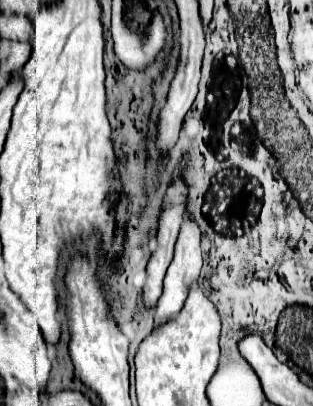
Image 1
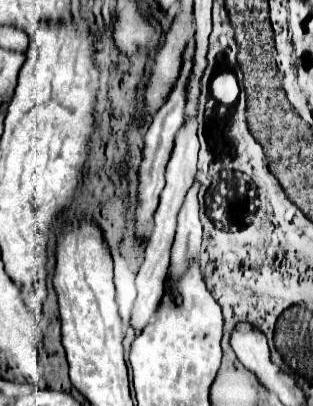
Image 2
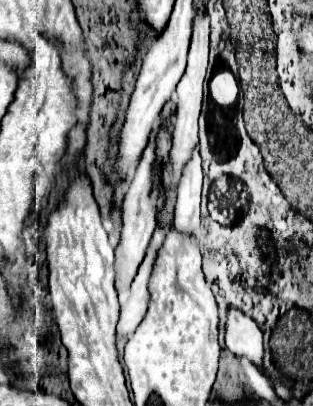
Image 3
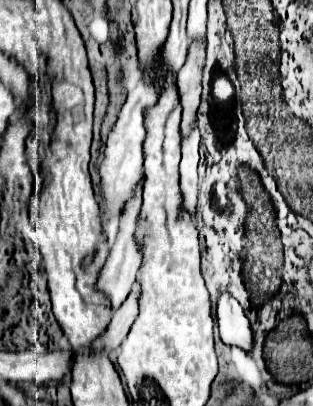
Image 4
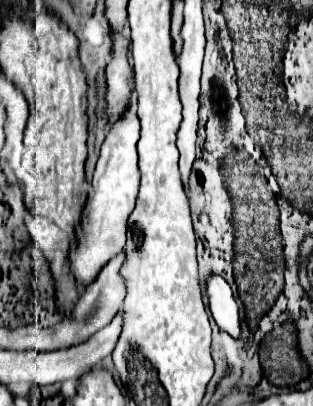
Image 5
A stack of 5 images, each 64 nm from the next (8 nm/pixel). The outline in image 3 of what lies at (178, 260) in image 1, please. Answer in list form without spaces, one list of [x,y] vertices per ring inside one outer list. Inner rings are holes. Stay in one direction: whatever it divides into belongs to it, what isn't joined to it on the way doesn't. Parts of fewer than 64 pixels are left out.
[[[196,146],[192,150],[188,164],[184,164],[178,188],[178,200],[174,208],[174,226],[182,234],[200,236],[200,190],[202,190],[202,168]]]

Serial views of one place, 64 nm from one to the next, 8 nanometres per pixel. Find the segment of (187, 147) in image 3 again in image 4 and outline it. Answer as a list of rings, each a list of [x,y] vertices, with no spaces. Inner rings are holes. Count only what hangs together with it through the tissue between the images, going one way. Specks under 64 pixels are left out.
[[[192,44],[188,52],[188,60],[178,72],[178,90],[180,90],[180,102],[182,102],[182,134],[190,132],[190,124],[194,122],[196,110],[200,106],[200,80],[202,80],[202,66],[204,66],[206,46]]]

